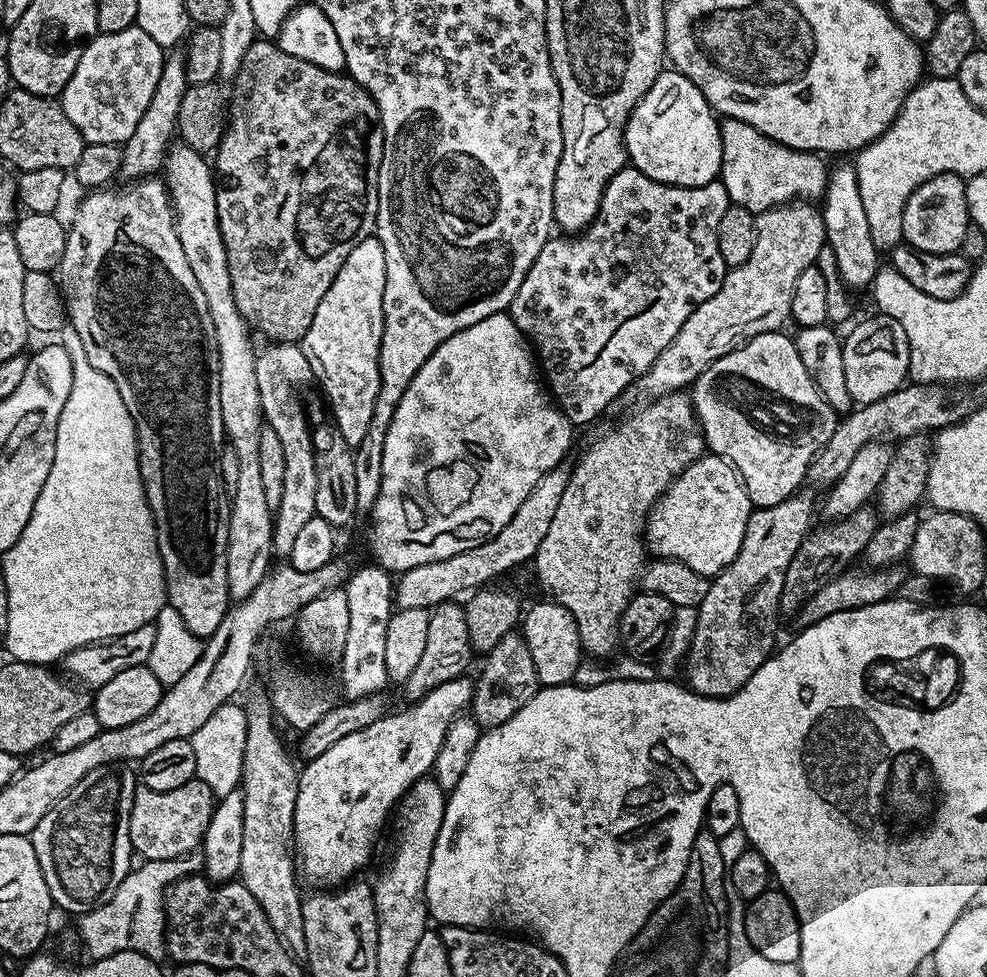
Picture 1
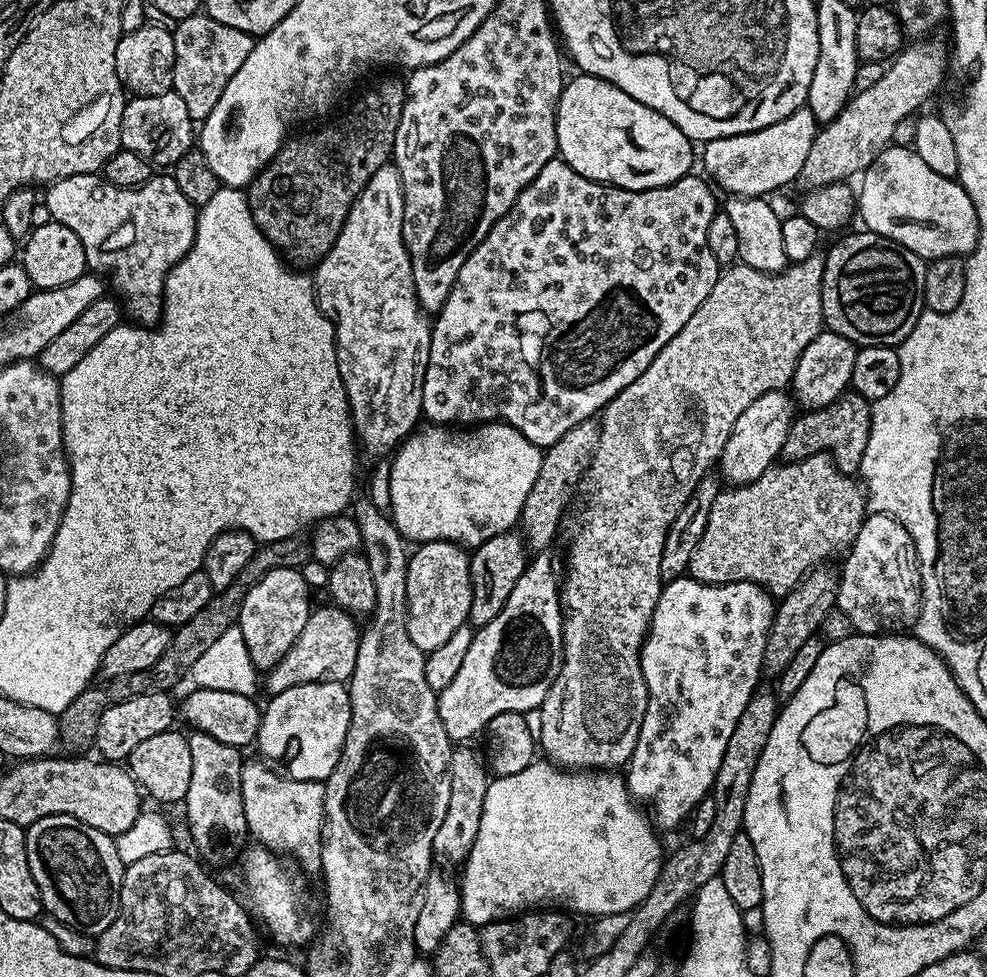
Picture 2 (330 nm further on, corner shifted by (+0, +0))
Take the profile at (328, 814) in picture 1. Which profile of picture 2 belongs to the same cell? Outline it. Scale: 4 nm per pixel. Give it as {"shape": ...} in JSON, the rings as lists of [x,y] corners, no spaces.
{"shape":[[[536,554],[524,569],[522,578],[514,582],[514,590],[510,590],[510,598],[506,598],[506,606],[488,624],[479,625],[475,629],[470,650],[466,650],[466,658],[462,658],[462,666],[458,666],[458,674],[450,681],[450,686],[442,690],[436,697],[438,718],[446,730],[448,739],[453,742],[468,742],[471,736],[478,737],[485,731],[487,724],[498,714],[506,711],[527,714],[539,709],[546,698],[552,681],[560,673],[560,665],[564,662],[564,615],[560,613],[560,584],[558,568],[548,554]]]}

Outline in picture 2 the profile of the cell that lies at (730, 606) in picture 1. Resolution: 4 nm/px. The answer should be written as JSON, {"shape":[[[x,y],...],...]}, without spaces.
{"shape":[[[853,390],[843,392],[837,400],[830,402],[830,406],[813,408],[797,415],[790,434],[786,434],[780,455],[785,461],[795,462],[826,452],[840,471],[859,473],[862,454],[866,454],[866,442],[870,438],[871,421],[872,404],[867,398]]]}

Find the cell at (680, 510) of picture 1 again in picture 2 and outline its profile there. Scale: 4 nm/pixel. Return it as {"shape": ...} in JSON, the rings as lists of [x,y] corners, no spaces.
{"shape":[[[787,391],[767,392],[762,394],[734,422],[734,430],[730,430],[730,438],[726,438],[726,446],[718,461],[718,472],[729,485],[749,484],[758,478],[767,468],[773,467],[781,459],[780,451],[786,442],[786,434],[790,434],[792,422],[798,415],[797,405]]]}

